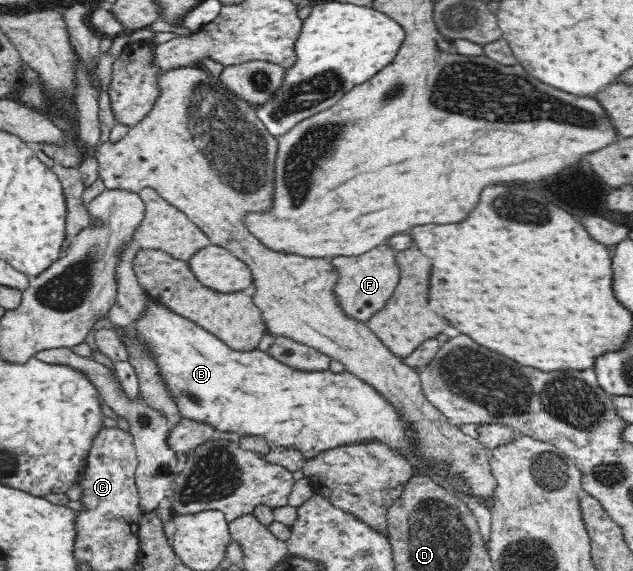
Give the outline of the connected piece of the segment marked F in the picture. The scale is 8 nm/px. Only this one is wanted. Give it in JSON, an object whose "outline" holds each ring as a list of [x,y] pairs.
{"outline":[[[385,243],[359,256],[337,256],[330,263],[337,271],[337,280],[332,288],[337,304],[345,316],[358,322],[365,323],[387,304],[399,280],[395,250]]]}

